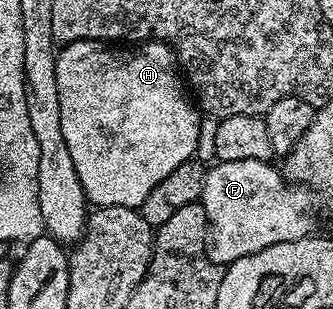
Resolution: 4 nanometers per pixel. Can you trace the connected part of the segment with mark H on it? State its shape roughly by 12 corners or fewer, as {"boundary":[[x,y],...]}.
{"boundary":[[160,41],[57,50],[91,206],[138,209],[203,118]]}

